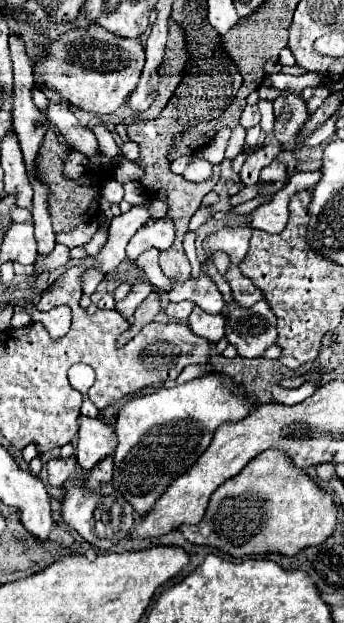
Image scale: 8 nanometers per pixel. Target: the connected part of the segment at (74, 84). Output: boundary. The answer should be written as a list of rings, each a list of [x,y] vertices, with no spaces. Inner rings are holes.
[[[89,24],[61,34],[59,40],[47,40],[33,66],[33,78],[37,86],[55,90],[75,108],[109,114],[125,104],[127,96],[137,88],[143,64],[145,52],[141,38],[119,38],[103,30],[103,26]]]

